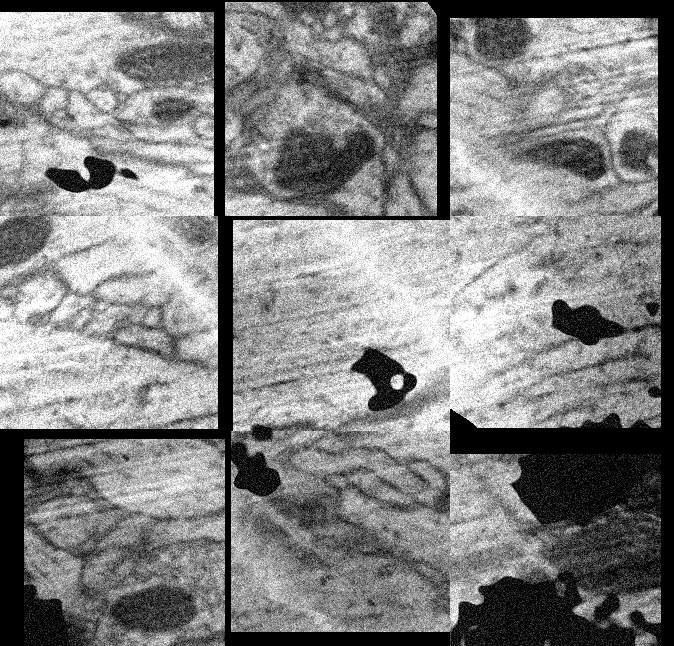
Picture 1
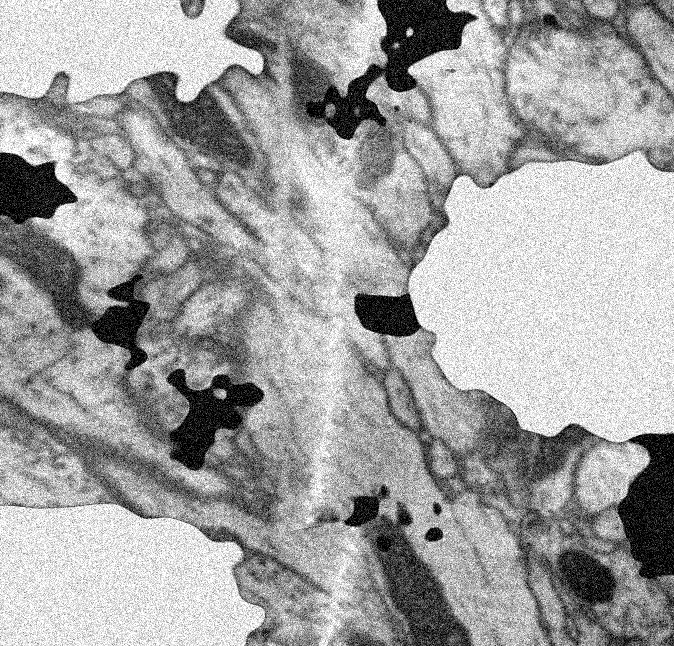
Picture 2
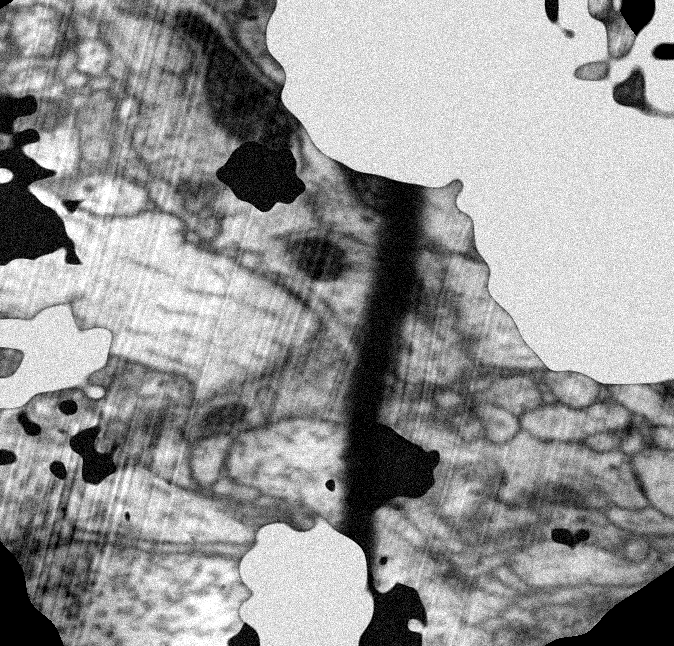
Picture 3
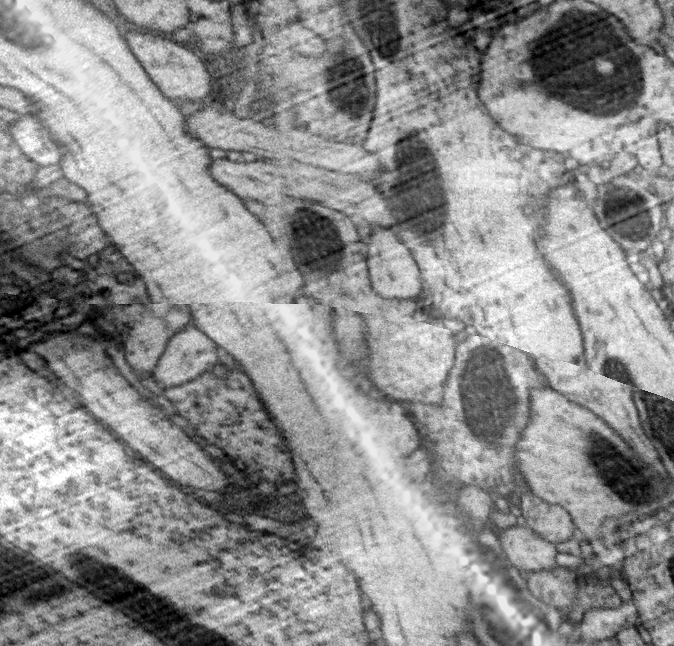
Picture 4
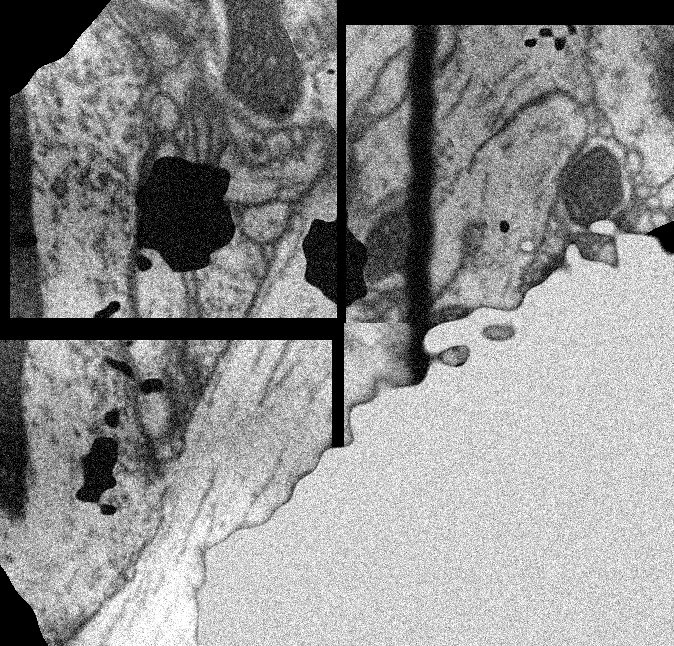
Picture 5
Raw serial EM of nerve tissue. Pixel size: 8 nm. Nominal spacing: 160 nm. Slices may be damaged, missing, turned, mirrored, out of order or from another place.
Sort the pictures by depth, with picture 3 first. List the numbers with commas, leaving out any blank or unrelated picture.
3, 4, 5, 2, 1

